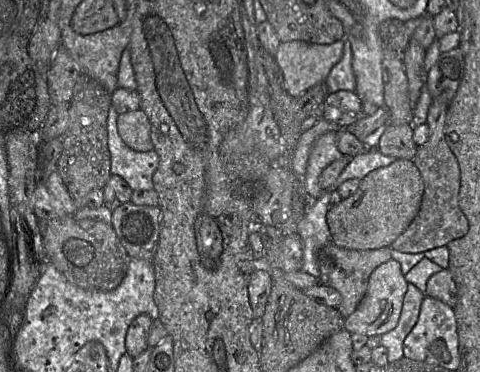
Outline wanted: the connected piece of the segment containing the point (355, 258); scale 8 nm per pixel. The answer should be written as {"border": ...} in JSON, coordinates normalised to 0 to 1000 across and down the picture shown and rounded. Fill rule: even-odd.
{"border":[[[692,648],[671,661],[660,677],[660,710],[667,726],[667,761],[698,774],[713,796],[702,828],[708,844],[723,855],[748,823],[767,780],[773,737],[792,712],[815,694],[813,664],[781,672],[725,672],[710,667]]]}

